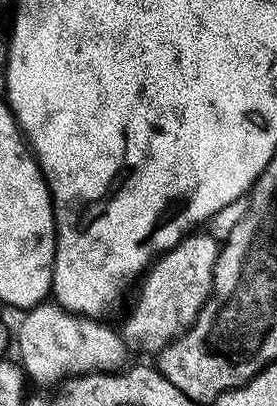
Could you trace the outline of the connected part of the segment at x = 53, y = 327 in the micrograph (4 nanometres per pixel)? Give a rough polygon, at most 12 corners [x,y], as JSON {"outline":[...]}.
{"outline":[[53,301],[23,315],[17,358],[31,380],[114,373],[119,332]]}

